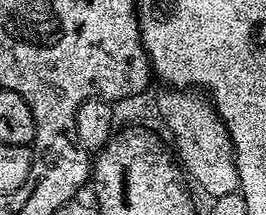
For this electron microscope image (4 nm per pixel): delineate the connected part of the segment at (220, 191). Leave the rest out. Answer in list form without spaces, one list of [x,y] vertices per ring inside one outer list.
[[[164,89],[164,92],[159,92],[158,98],[160,118],[163,126],[168,126],[168,131],[172,134],[175,154],[187,178],[193,184],[196,182],[208,197],[237,194],[240,178],[232,138],[228,135],[226,125],[220,120],[219,113],[212,106],[211,98],[192,89]]]

